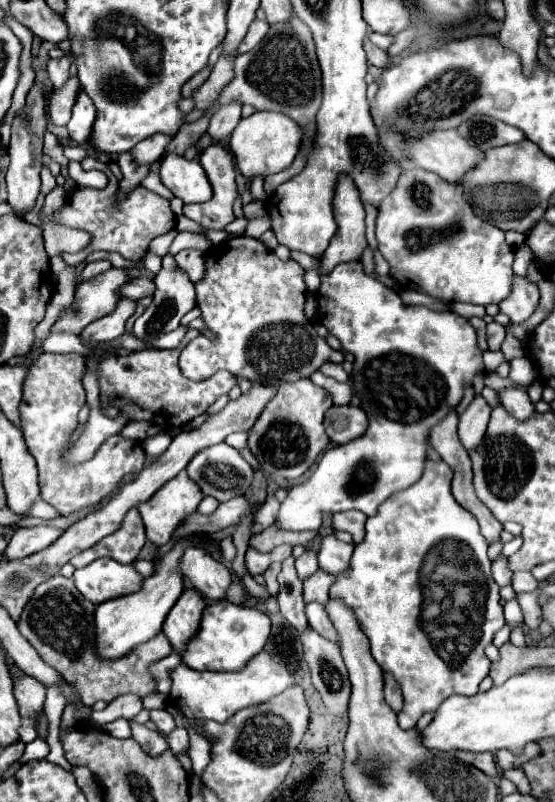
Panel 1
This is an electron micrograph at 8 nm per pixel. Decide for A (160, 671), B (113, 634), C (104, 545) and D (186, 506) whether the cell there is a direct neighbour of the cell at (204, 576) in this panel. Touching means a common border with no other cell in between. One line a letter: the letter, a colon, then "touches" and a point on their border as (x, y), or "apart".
A: apart
B: touches (179, 562)
C: apart
D: apart

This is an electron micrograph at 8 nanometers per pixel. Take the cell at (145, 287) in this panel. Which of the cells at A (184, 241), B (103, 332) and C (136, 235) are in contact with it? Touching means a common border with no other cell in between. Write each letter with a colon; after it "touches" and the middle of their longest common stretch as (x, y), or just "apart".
A: apart
B: touches (128, 299)
C: apart

